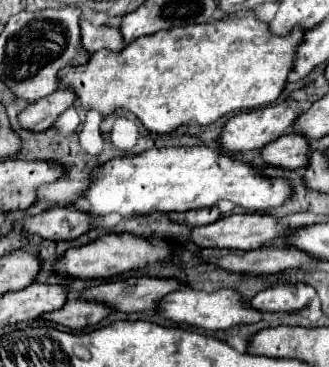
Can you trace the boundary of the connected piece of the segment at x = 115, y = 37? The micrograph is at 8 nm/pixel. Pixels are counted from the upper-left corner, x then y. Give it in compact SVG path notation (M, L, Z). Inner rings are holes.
M82 21L80 29L82 29L82 47L88 53L94 53L94 51L100 51L100 49L122 51L122 47L124 47L122 33L118 29L112 29L112 27L106 27L106 25L94 27L88 21Z

